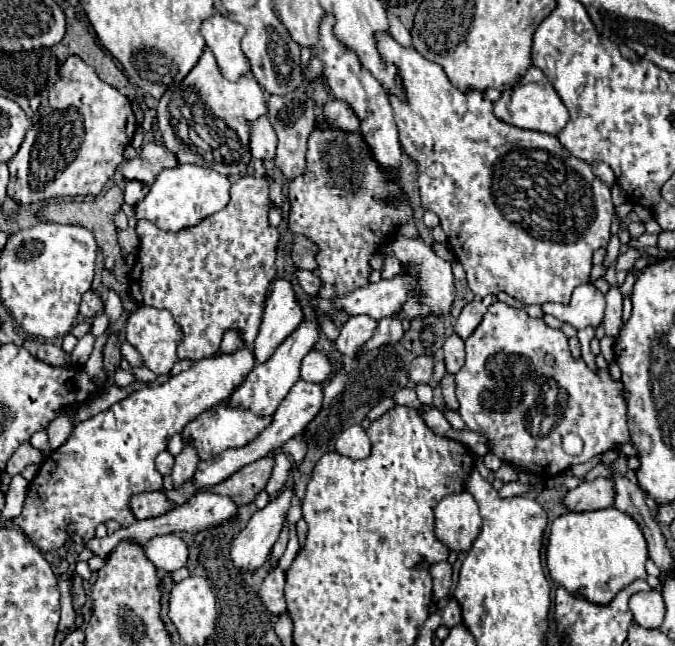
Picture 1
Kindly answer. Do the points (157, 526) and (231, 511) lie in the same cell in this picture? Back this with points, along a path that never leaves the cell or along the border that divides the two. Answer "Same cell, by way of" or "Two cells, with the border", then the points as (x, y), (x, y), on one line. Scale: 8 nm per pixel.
Same cell, by way of (159, 528), (210, 520)

